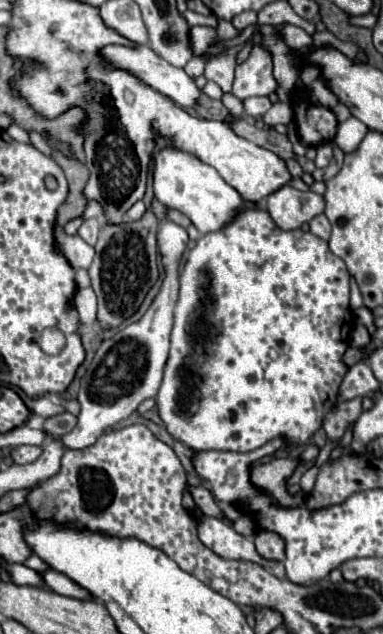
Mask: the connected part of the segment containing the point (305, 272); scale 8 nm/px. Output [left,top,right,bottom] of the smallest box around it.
[156,207,354,453]

